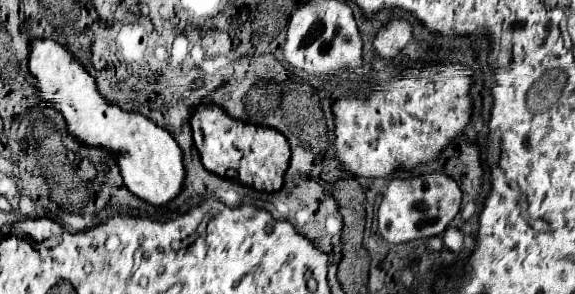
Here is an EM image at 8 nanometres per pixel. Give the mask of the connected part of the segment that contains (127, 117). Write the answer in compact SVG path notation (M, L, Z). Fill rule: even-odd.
M51 39L31 41L29 69L37 79L35 87L39 89L39 97L63 113L73 137L85 145L107 145L119 155L123 183L133 195L149 205L161 207L183 191L187 171L183 167L183 151L175 139L147 117L121 111L117 105L107 105L99 95L93 77L67 49Z

